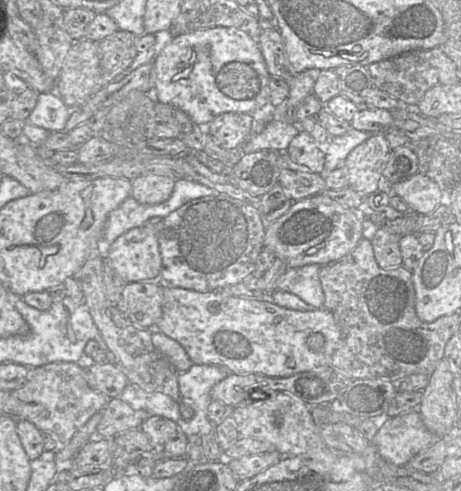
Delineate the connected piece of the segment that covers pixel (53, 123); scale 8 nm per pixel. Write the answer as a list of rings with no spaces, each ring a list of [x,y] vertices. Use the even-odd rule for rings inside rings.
[[[56,91],[39,93],[37,104],[25,123],[50,133],[59,132],[64,130],[71,112]]]

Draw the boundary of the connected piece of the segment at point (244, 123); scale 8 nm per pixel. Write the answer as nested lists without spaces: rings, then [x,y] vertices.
[[[227,112],[218,115],[206,130],[224,149],[237,150],[252,135],[253,117],[248,113]]]

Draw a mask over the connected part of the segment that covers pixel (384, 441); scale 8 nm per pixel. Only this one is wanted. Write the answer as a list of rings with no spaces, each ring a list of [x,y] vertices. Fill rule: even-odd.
[[[417,410],[389,417],[379,428],[371,444],[388,462],[405,466],[415,455],[436,440],[423,423]]]

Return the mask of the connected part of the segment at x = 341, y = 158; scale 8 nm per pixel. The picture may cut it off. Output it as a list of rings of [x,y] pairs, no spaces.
[[[351,129],[344,135],[331,137],[328,144],[321,143],[320,148],[325,152],[325,163],[320,175],[325,179],[334,169],[343,168],[348,154],[372,134],[363,130]]]

